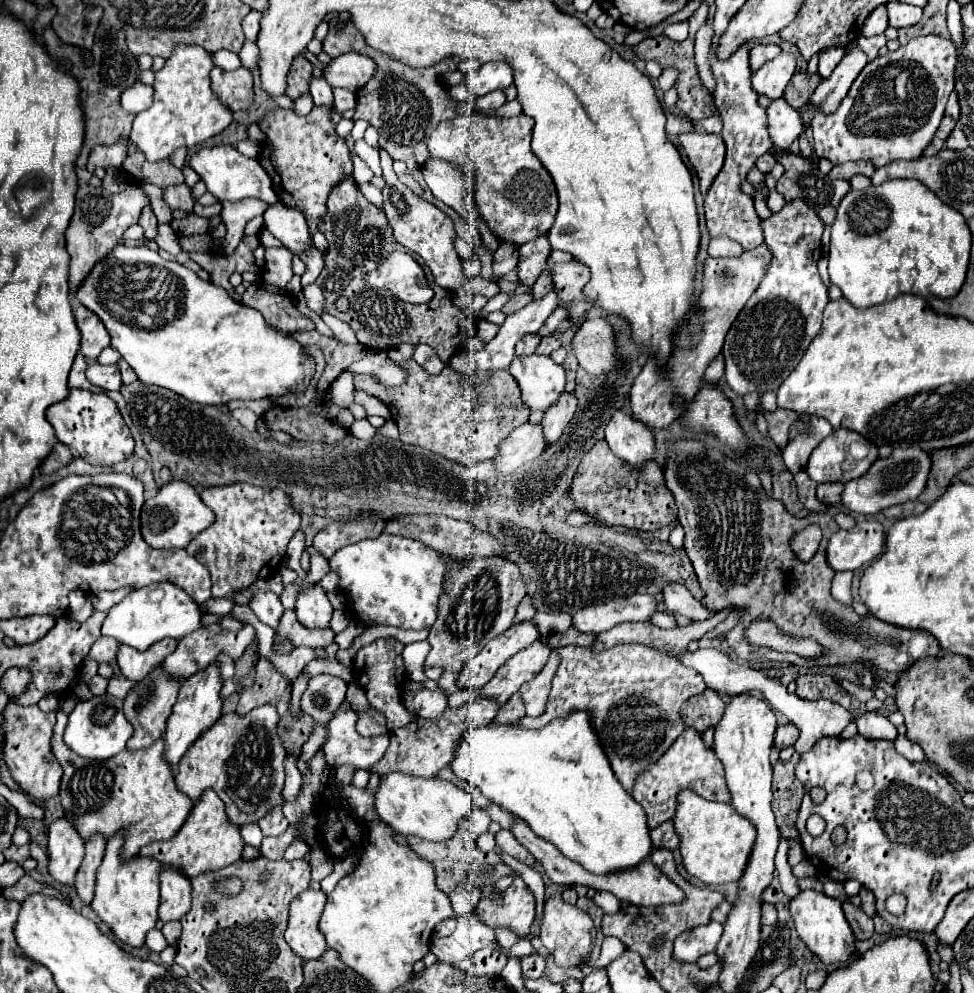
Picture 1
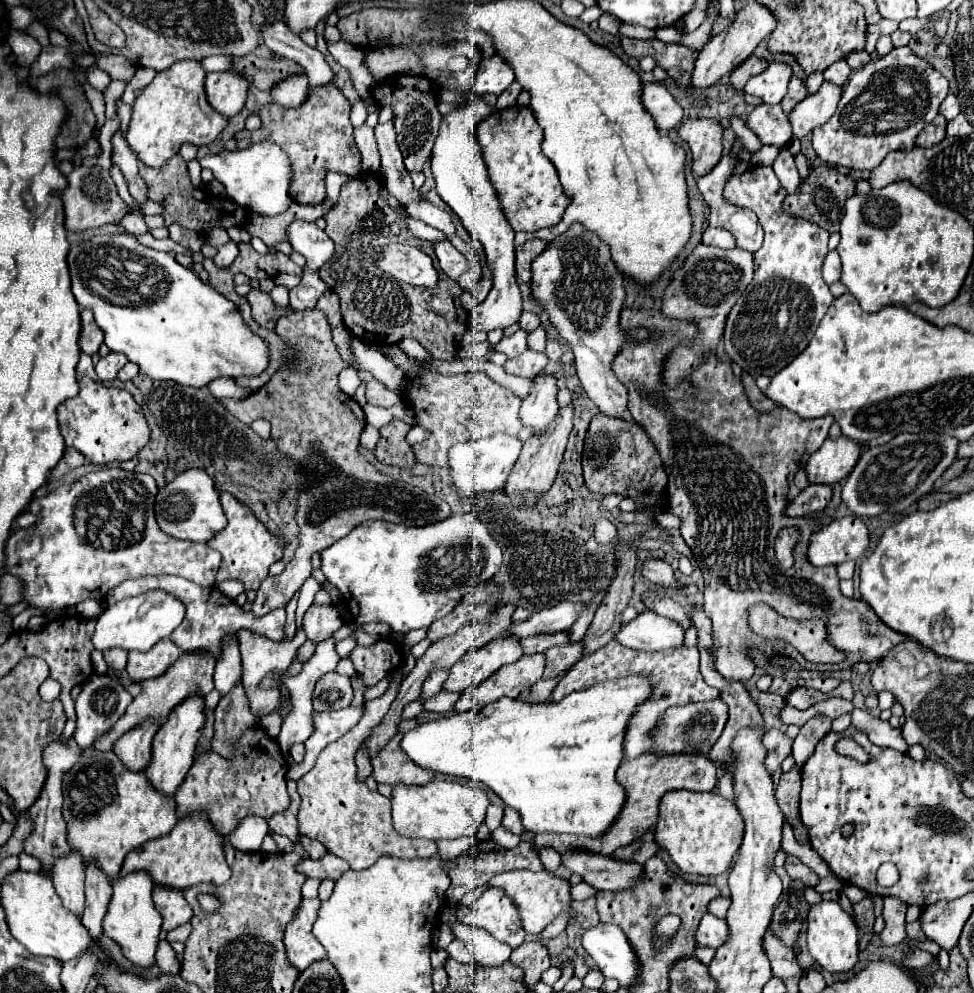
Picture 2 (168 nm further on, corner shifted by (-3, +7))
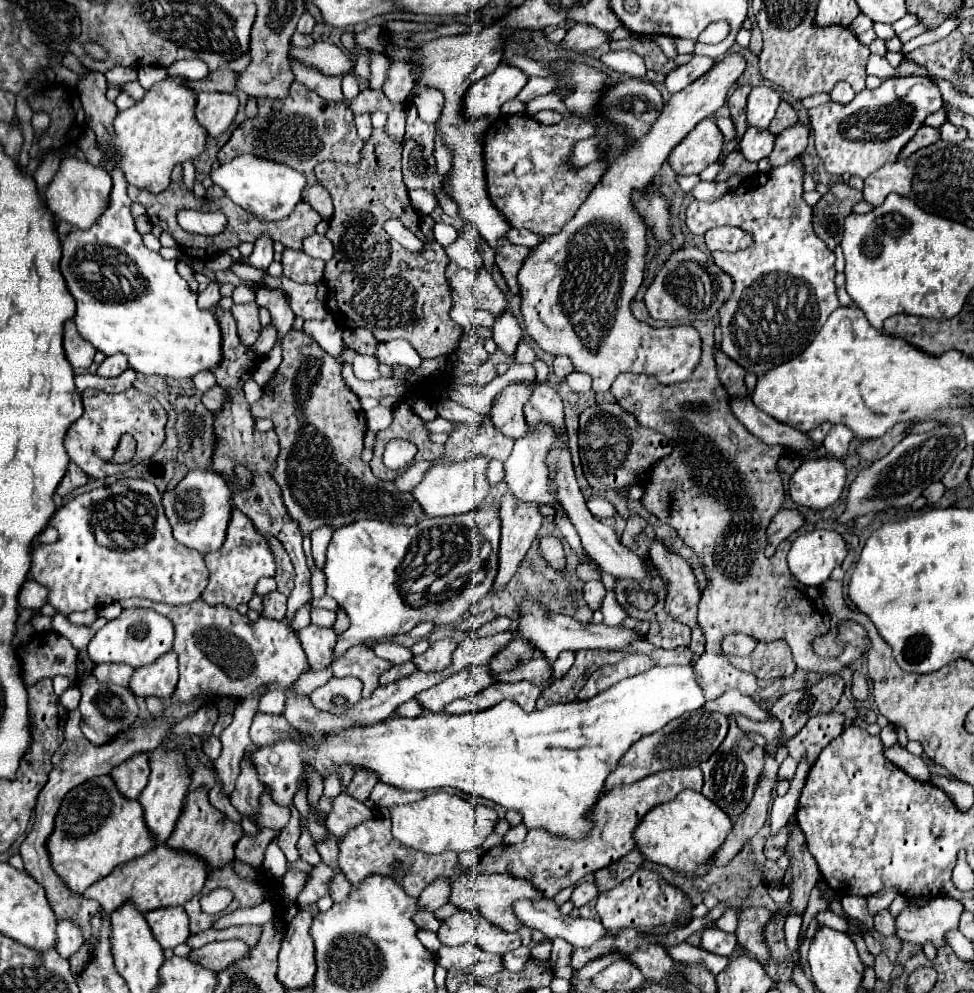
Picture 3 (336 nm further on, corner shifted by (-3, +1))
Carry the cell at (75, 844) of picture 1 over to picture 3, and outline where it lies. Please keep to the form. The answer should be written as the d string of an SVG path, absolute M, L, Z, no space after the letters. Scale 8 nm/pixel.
M59 920L57 926L57 952L63 958L69 958L77 952L77 948L83 944L83 932L79 932L79 926L73 920Z

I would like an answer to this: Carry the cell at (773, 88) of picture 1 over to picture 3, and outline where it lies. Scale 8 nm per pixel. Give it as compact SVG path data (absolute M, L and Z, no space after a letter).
M755 86L747 98L747 124L765 130L775 118L775 110L781 98L771 86Z

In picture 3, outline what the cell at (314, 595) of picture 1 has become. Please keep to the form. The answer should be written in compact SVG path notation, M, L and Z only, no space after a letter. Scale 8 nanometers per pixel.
M309 624L307 628L299 630L299 640L307 654L307 662L313 670L321 670L331 664L331 650L337 642L337 634L331 626L325 628L325 626Z

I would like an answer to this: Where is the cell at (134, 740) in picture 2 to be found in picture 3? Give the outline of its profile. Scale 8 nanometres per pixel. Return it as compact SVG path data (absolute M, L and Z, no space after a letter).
M145 752L131 756L111 772L111 778L117 782L117 788L127 798L137 798L141 794L141 790L147 784L147 776L149 776L149 754Z

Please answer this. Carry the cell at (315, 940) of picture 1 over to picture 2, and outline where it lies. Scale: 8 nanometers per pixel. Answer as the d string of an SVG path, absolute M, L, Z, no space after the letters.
M319 898L301 900L301 906L297 908L295 918L287 924L287 930L285 930L283 940L285 940L287 960L299 972L309 968L313 962L325 958L323 946L311 934L311 928L313 928L313 922L317 920L319 908L321 908Z

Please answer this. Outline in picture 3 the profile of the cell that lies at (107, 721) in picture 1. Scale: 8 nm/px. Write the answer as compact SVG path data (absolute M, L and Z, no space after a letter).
M87 674L79 682L79 690L81 690L81 702L79 702L81 730L91 744L107 742L113 734L131 726L135 722L137 714L139 714L135 696L131 694L129 688L123 688L123 686L117 686L117 684L103 684L103 682L95 680L95 676Z

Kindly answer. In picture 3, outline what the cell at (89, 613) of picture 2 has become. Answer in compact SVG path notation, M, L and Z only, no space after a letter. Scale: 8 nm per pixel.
M115 602L115 604L107 604L107 606L101 606L97 608L97 616L99 618L105 618L105 620L111 620L111 618L117 618L121 614L121 606Z

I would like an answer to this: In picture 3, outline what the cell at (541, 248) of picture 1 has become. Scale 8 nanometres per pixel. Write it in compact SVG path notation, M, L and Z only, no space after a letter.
M503 242L501 248L495 254L495 262L501 268L507 286L513 294L519 294L519 282L517 282L517 272L523 266L523 260L529 256L529 248L527 246L515 246L509 242Z

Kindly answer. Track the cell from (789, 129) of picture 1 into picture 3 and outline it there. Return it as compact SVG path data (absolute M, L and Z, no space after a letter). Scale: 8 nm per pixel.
M747 128L747 132L741 138L741 152L747 160L759 162L763 156L769 156L773 152L777 136L771 136L769 130L759 130L759 128Z

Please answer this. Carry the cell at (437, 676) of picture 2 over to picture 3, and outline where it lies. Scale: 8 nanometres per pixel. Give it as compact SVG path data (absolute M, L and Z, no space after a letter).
M443 638L435 644L429 646L429 650L421 656L413 656L411 662L417 666L417 670L421 672L443 672L445 668L451 666L451 660L453 660L453 650L457 648L457 644L449 638Z

